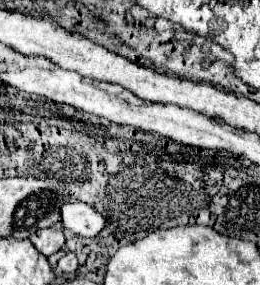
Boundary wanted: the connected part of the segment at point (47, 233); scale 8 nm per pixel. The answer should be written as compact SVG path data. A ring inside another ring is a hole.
M42 228L40 232L34 232L30 236L30 242L44 256L52 256L64 246L64 232L58 228Z

